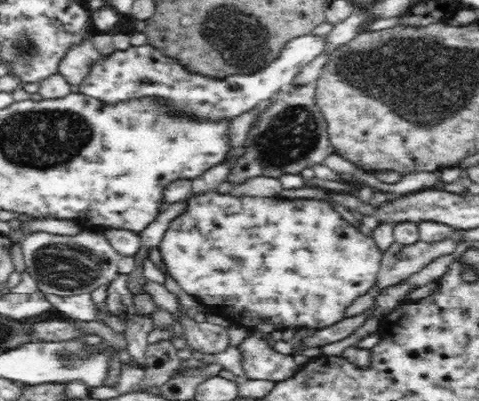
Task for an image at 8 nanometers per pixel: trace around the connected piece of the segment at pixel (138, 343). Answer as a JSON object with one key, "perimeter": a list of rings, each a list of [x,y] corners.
{"perimeter":[[[137,314],[135,318],[127,320],[127,330],[123,332],[123,335],[127,342],[127,351],[131,356],[131,359],[143,369],[146,366],[145,351],[148,347],[147,337],[148,334],[153,330],[152,318],[147,316],[141,316]]]}

